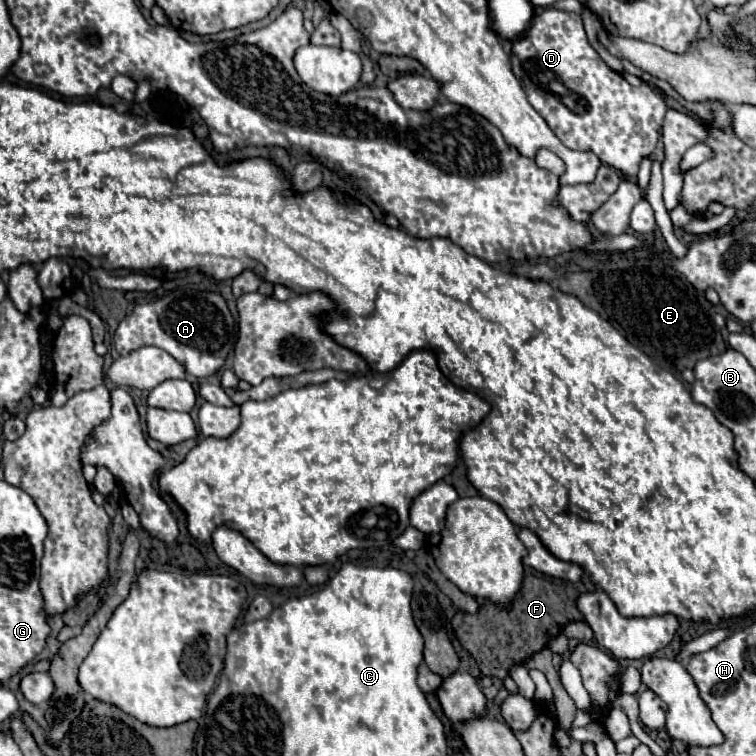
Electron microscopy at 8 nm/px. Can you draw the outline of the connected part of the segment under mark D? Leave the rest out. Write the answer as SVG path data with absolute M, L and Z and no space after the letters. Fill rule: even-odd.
M550 7L534 15L524 37L512 43L510 65L530 105L568 149L592 151L604 165L622 171L626 177L634 177L640 159L654 151L664 119L662 95L648 85L634 87L612 71L588 43L578 13Z

